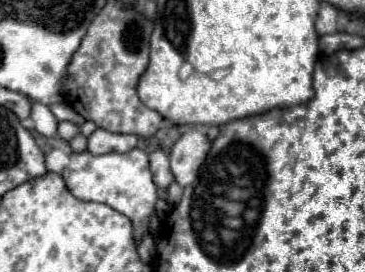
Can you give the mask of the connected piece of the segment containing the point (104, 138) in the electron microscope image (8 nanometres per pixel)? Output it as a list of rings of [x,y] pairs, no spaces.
[[[96,129],[88,137],[88,151],[94,155],[106,155],[106,153],[126,153],[134,149],[138,143],[136,135],[118,135],[104,129]]]

